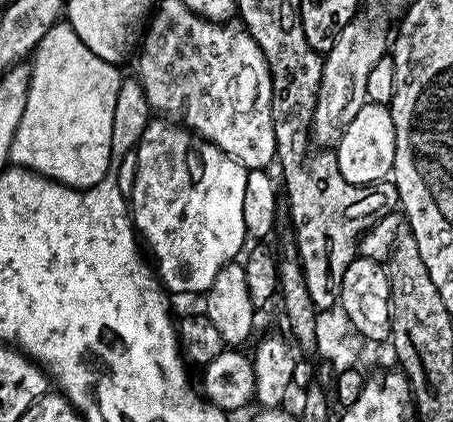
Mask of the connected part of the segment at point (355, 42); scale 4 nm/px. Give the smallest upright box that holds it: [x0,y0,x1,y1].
[311,19,387,147]

